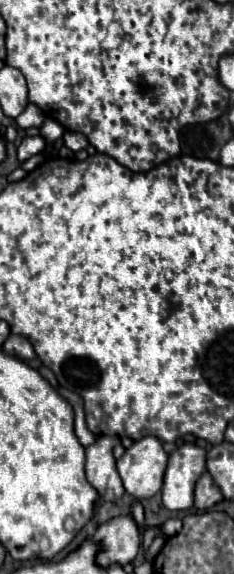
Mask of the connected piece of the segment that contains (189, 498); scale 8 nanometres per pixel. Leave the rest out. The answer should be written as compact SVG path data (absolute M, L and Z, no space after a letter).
M184 443L168 457L164 473L162 503L166 509L190 509L194 505L194 485L206 469L206 451L194 443Z

